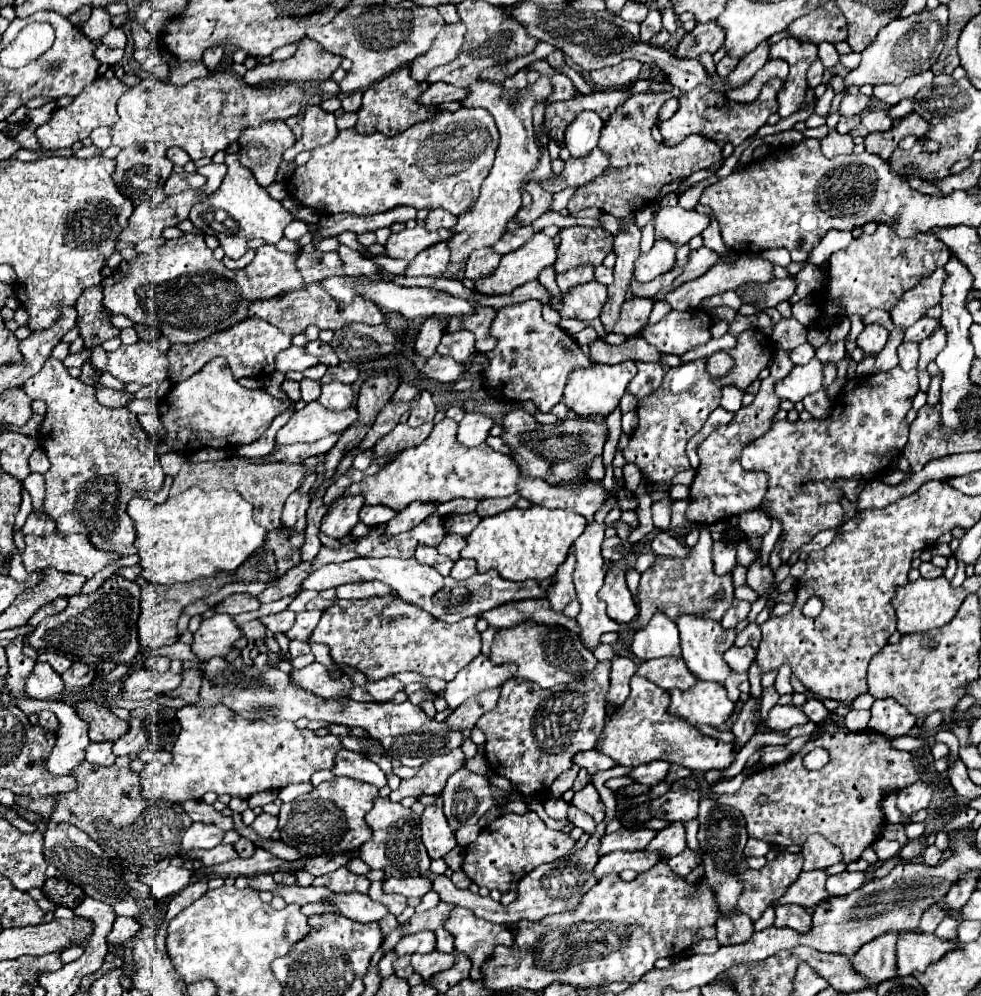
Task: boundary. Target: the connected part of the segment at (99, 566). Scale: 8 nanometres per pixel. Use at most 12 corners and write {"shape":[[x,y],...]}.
{"shape":[[85,534],[25,536],[27,572],[55,568],[91,580],[121,556]]}

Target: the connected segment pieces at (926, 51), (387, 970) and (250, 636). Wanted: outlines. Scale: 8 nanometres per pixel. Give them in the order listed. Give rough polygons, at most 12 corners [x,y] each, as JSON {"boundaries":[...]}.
{"boundaries":[[[941,4],[883,26],[845,90],[931,70],[947,40]],[[393,952],[385,954],[379,962],[381,980],[395,974]],[[259,620],[243,624],[241,630],[249,642],[265,638]]]}

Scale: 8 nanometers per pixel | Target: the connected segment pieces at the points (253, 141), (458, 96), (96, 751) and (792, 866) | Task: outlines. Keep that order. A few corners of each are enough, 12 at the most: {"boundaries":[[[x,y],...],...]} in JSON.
{"boundaries":[[[285,122],[247,128],[241,164],[261,186],[275,182],[295,142]],[[447,82],[429,84],[419,98],[423,106],[461,102],[467,88],[455,88]],[[97,742],[87,748],[85,760],[111,766],[113,742]],[[779,852],[743,870],[737,910],[753,922],[797,880],[803,858]]]}

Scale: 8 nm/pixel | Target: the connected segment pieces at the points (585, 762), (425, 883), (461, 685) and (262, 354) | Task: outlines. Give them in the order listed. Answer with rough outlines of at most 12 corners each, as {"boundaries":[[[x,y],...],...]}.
{"boundaries":[[[597,750],[575,754],[573,762],[591,774],[617,766]],[[389,878],[383,882],[385,892],[421,898],[431,890],[431,880]],[[479,654],[447,682],[443,698],[455,710],[467,698],[501,688],[515,664],[495,666]],[[247,318],[191,346],[171,346],[169,380],[183,382],[209,360],[233,376],[275,372],[291,334]]]}

